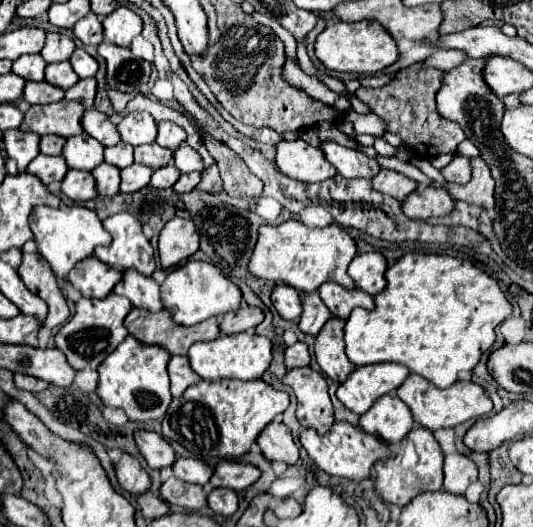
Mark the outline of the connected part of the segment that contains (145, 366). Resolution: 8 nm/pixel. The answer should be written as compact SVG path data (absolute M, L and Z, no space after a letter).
M126 337L122 341L120 347L116 347L116 351L98 367L98 397L102 399L104 405L108 407L116 407L116 409L122 409L126 413L126 417L130 421L136 421L136 423L148 423L148 421L154 421L158 417L162 417L172 401L172 395L170 395L170 381L168 381L168 371L166 371L166 365L168 365L168 359L170 355L164 353L164 349L160 347L144 347L140 345L134 337Z

